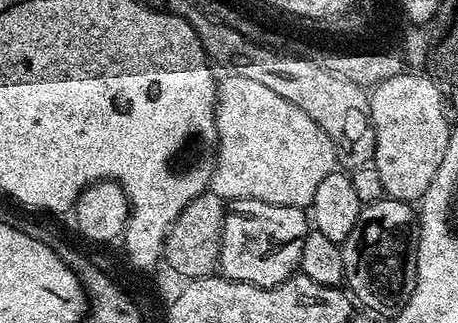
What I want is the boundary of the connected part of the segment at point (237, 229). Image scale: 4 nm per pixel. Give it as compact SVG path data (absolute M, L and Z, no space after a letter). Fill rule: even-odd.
M236 199L223 217L218 270L226 278L258 287L275 287L299 271L301 245L309 230L309 215L301 207L282 207L256 199Z

